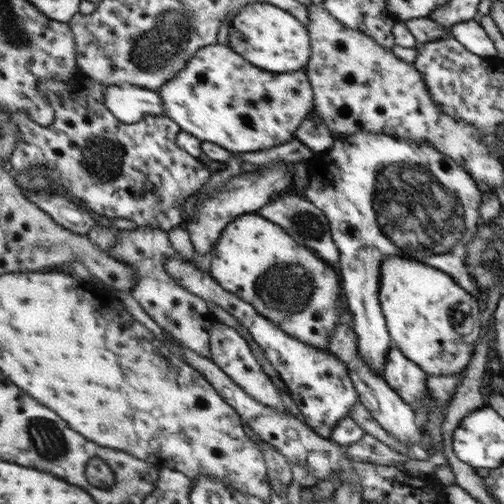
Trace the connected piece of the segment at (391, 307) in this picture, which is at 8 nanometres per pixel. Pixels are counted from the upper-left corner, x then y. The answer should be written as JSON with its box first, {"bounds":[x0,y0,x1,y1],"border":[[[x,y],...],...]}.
{"bounds":[379,255,480,375],"border":[[[392,255],[383,260],[379,300],[392,343],[407,355],[408,360],[415,361],[429,375],[464,374],[470,358],[475,353],[475,346],[480,340],[480,310],[478,310],[478,302],[474,302],[474,298],[464,288],[460,288],[452,280],[452,276],[448,276],[448,273],[432,265],[416,262],[412,258]]]}

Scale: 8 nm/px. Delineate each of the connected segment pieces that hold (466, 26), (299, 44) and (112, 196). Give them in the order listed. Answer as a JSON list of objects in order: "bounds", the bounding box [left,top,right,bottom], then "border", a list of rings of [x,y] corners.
[{"bounds":[450,20,498,59],"border":[[[469,20],[455,24],[450,33],[452,37],[464,44],[472,54],[489,59],[498,53],[479,21]]]},{"bounds":[228,3,311,73],"border":[[[252,3],[234,16],[229,26],[228,42],[240,56],[267,72],[288,73],[303,70],[311,60],[311,37],[291,13],[275,5]]]},{"bounds":[8,70,211,232],"border":[[[78,70],[66,81],[42,83],[46,88],[45,96],[51,106],[56,108],[56,117],[46,130],[38,130],[43,125],[31,119],[26,110],[10,111],[10,120],[18,127],[21,136],[15,152],[8,158],[13,170],[18,173],[31,168],[47,168],[52,182],[59,184],[70,196],[80,198],[90,210],[108,219],[127,219],[140,227],[159,228],[166,232],[181,225],[184,201],[196,194],[211,175],[200,158],[192,156],[178,144],[179,125],[166,115],[146,115],[138,122],[126,124],[104,104],[108,85],[98,83]]]}]

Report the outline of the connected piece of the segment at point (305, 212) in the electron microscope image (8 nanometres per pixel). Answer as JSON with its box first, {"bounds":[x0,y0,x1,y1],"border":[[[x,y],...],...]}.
{"bounds":[258,195,339,268],"border":[[[278,195],[274,197],[264,208],[258,212],[260,216],[268,216],[268,220],[276,220],[276,224],[280,224],[280,228],[285,229],[300,244],[312,248],[313,251],[319,252],[328,264],[333,264],[336,268],[339,266],[339,247],[333,238],[330,238],[330,229],[328,228],[328,220],[326,214],[319,206],[314,206],[312,201],[300,200],[298,196]]]}

